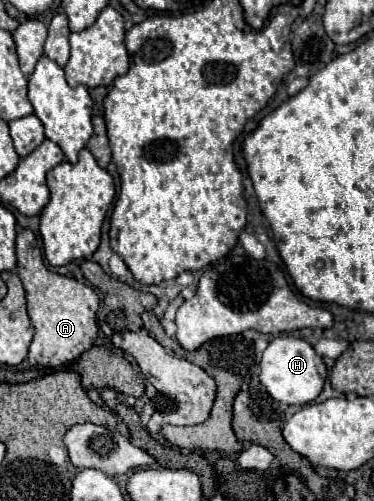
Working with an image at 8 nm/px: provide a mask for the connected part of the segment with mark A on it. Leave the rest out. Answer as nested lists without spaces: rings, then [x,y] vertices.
[[[21,229],[17,233],[17,275],[25,287],[27,311],[35,329],[35,337],[27,355],[31,365],[61,367],[65,363],[73,363],[83,351],[93,347],[99,331],[95,323],[95,313],[99,309],[97,293],[73,277],[63,277],[49,271],[43,263],[41,249],[31,229]]]

